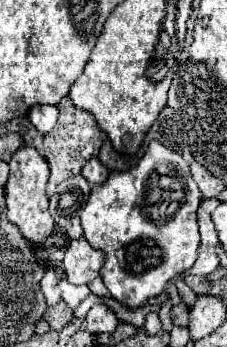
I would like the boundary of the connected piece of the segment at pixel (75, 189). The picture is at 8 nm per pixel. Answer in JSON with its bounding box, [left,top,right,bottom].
[49,176,89,238]

